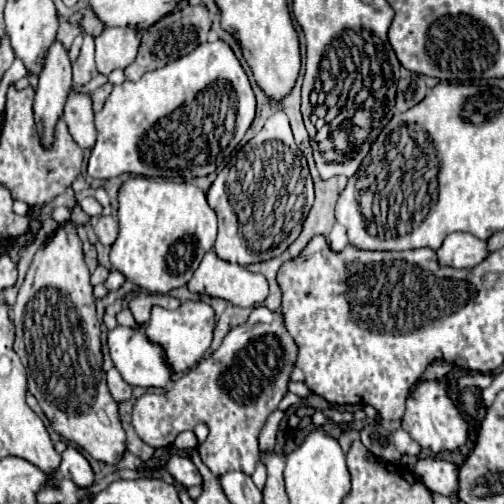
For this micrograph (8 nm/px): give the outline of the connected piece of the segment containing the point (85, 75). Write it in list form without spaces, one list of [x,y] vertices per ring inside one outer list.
[[[84,36],[80,56],[76,64],[72,66],[72,72],[74,72],[74,84],[86,84],[90,78],[98,74],[96,64],[94,64],[94,38],[92,36]]]

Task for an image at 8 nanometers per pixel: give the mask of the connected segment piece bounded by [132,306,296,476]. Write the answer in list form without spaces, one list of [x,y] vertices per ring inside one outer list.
[[[258,306],[246,324],[230,330],[222,346],[212,352],[210,358],[200,360],[194,368],[184,372],[166,392],[146,392],[140,396],[132,406],[132,426],[148,446],[162,448],[170,446],[180,432],[206,422],[210,434],[200,446],[200,456],[212,474],[218,476],[230,470],[254,472],[260,460],[260,428],[286,394],[294,360],[296,346],[284,328],[282,316]]]

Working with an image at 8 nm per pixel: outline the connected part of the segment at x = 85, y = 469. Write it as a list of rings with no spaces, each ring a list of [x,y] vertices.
[[[68,446],[62,452],[62,464],[60,464],[58,472],[64,478],[72,480],[78,488],[88,488],[94,482],[94,472],[92,472],[88,460],[74,446]]]

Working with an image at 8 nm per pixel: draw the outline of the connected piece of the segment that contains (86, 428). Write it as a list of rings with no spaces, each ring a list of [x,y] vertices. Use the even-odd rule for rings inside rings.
[[[70,220],[62,222],[58,230],[34,254],[32,264],[18,290],[18,298],[12,308],[12,314],[16,326],[14,350],[24,364],[28,376],[28,390],[36,396],[42,412],[50,420],[52,430],[58,432],[62,438],[76,442],[94,460],[116,466],[126,452],[126,432],[120,422],[118,404],[110,396],[104,380],[106,374],[102,370],[100,322],[96,318],[90,272],[84,264],[82,242],[76,234],[76,226]]]

